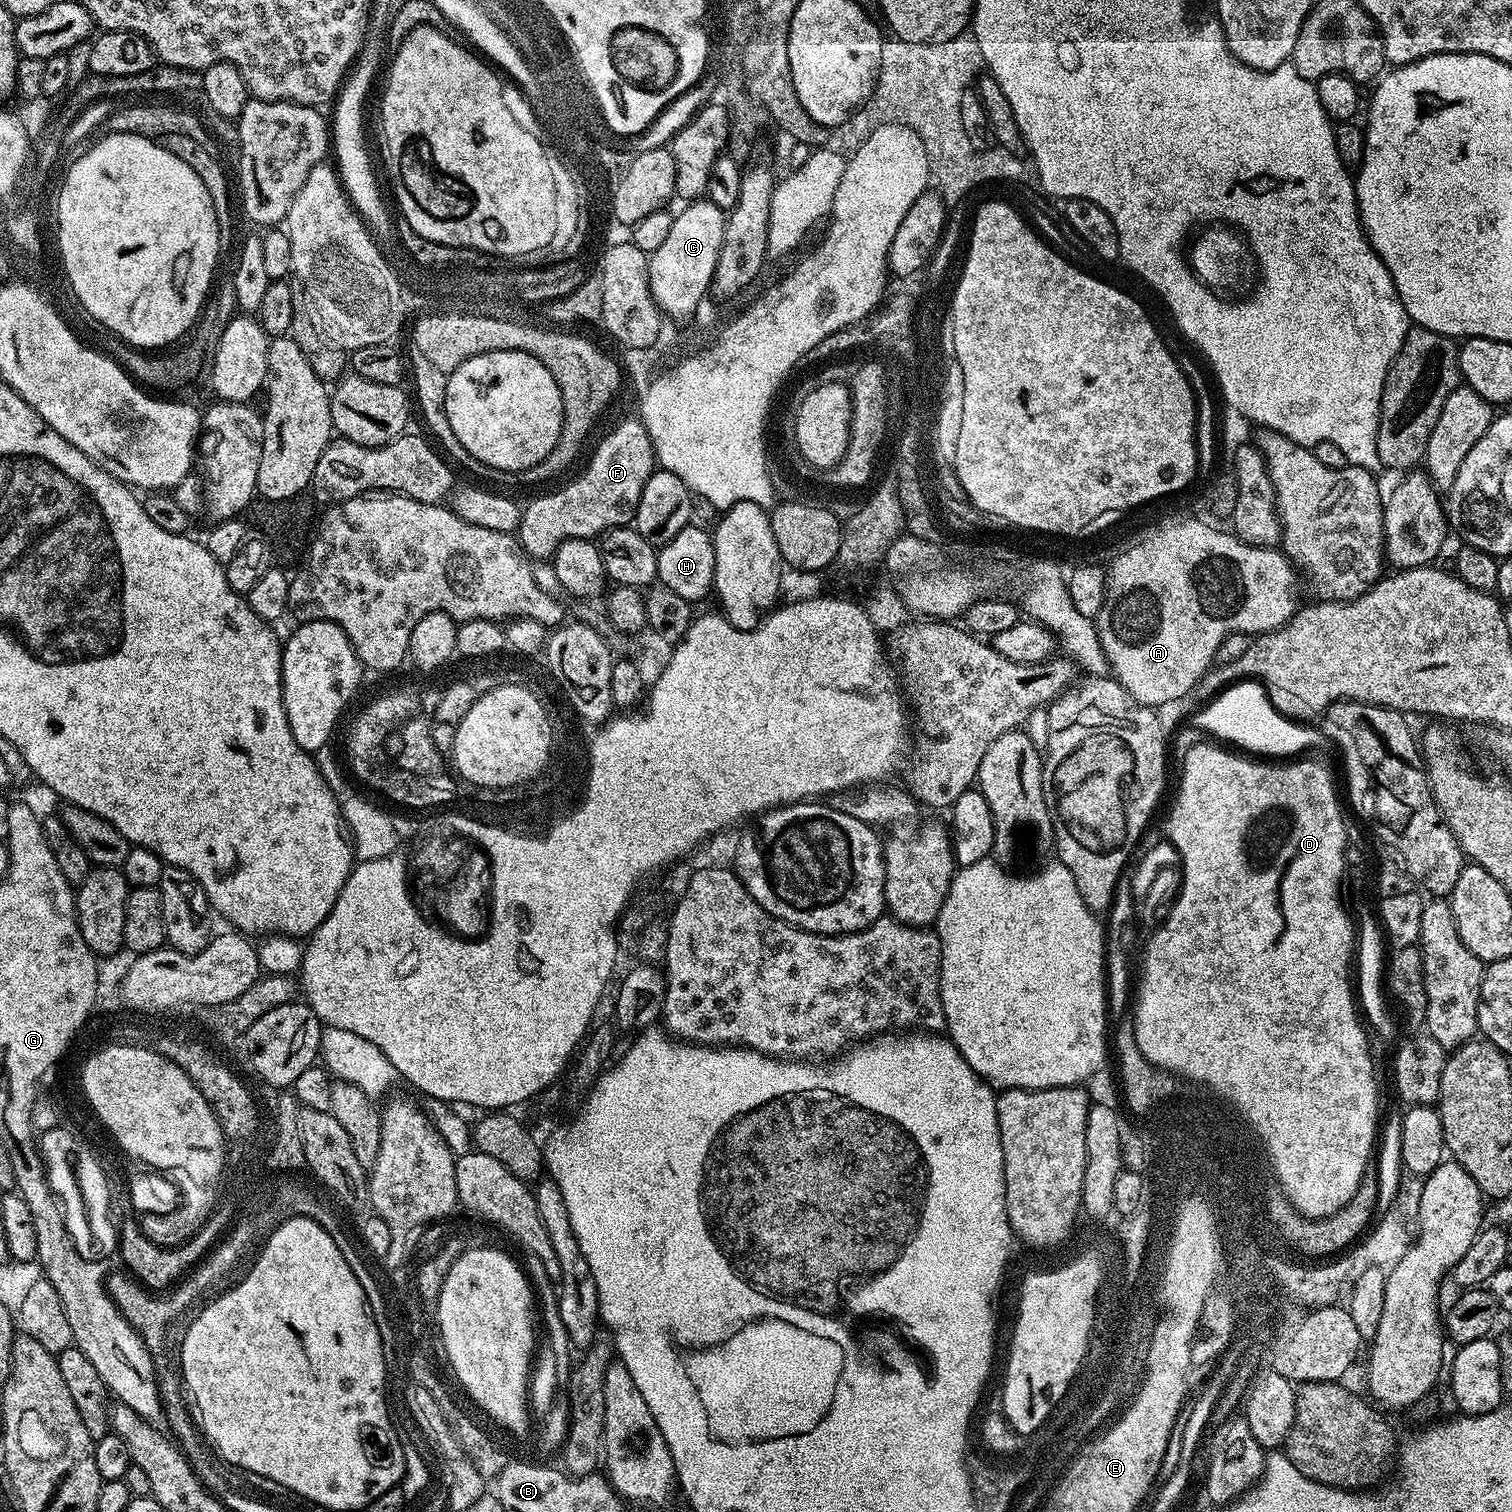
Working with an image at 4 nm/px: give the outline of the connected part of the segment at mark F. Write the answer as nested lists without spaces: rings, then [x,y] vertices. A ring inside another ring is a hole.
[[[639,419],[616,424],[592,452],[592,461],[577,480],[557,492],[548,492],[523,505],[518,529],[518,543],[533,561],[547,561],[564,540],[599,538],[612,528],[631,525],[636,518],[642,490],[652,477],[658,461],[652,440]]]

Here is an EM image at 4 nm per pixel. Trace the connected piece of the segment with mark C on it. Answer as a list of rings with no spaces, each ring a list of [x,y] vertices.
[[[707,198],[693,200],[683,205],[684,209],[673,215],[670,234],[658,250],[651,253],[648,262],[648,281],[652,297],[656,307],[660,309],[665,317],[673,316],[680,320],[691,317],[696,307],[704,300],[704,295],[709,295],[712,281],[716,275],[716,264],[720,261],[720,250],[724,247],[724,225],[726,219],[725,209],[714,206],[712,201]]]

